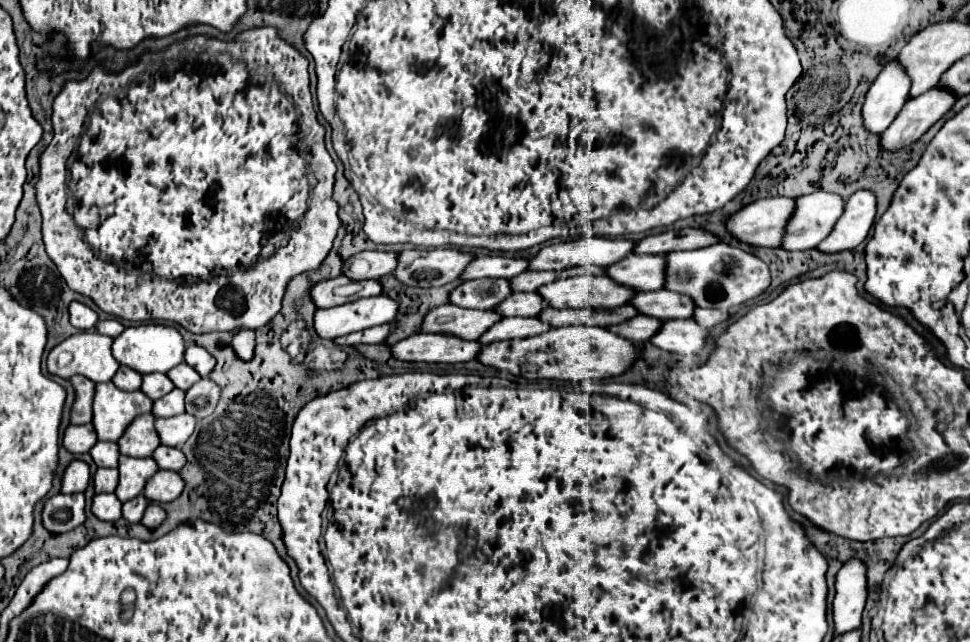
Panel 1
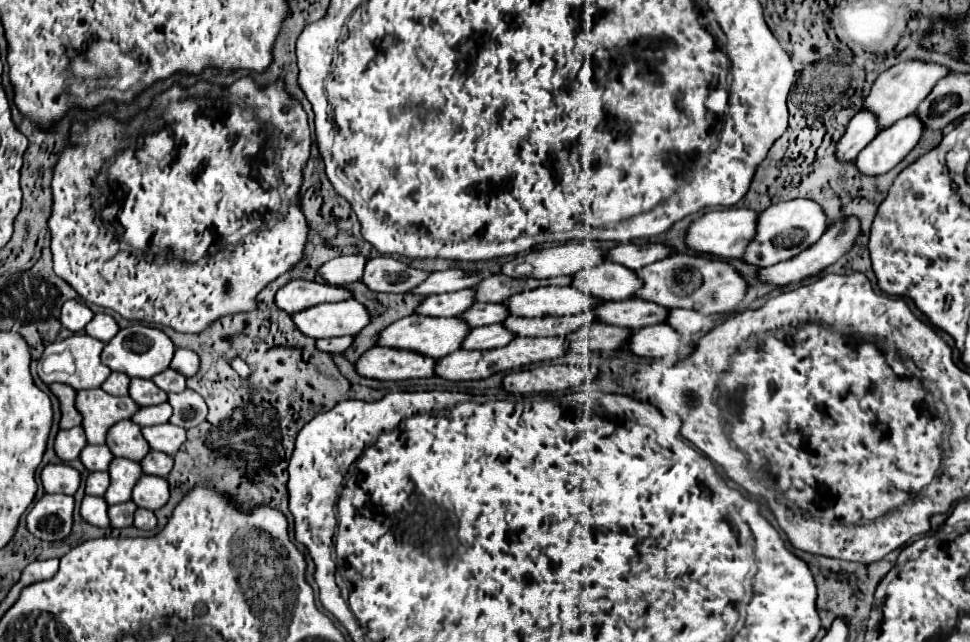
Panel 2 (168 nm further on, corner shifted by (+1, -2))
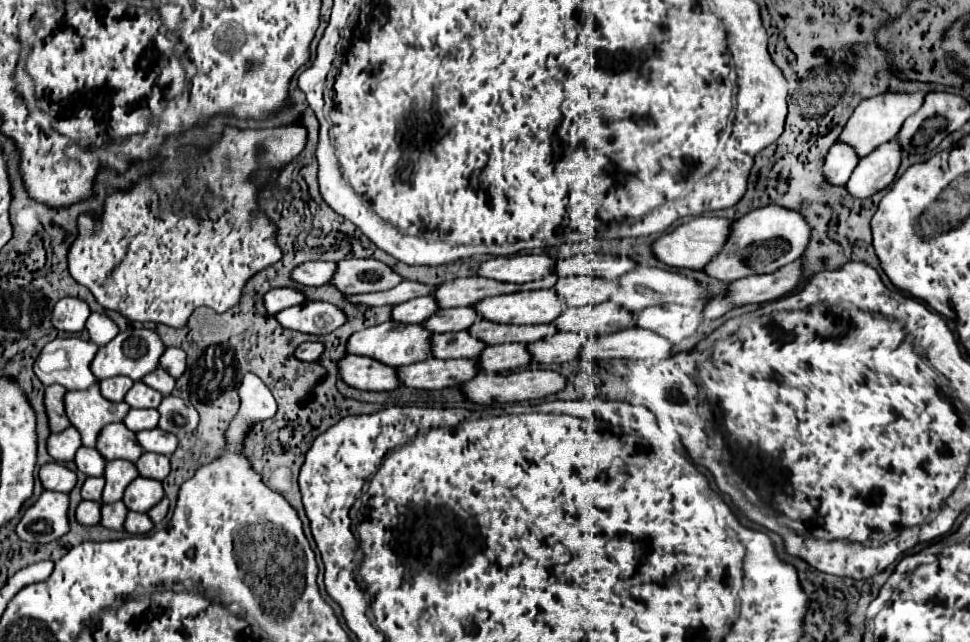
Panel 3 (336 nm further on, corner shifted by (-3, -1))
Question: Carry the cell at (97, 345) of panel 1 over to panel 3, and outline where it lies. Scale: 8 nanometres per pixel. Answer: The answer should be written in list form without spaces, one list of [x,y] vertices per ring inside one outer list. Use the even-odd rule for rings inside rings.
[[[56,338],[48,342],[48,346],[64,348],[70,366],[62,372],[50,372],[50,374],[44,374],[38,366],[34,366],[34,372],[38,370],[36,376],[44,382],[44,386],[60,384],[66,390],[86,390],[88,386],[98,382],[90,372],[90,360],[98,352],[98,344],[86,342],[80,338]]]

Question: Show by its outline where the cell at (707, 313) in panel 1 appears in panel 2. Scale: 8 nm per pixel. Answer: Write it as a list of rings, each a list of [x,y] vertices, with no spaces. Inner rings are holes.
[[[672,309],[666,323],[670,323],[684,339],[692,339],[692,335],[704,327],[704,321],[706,321],[706,317],[698,311]]]

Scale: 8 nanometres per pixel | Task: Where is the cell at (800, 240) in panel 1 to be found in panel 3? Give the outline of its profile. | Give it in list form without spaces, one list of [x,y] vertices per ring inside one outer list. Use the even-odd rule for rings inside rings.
[[[770,204],[734,220],[730,226],[726,248],[722,248],[702,270],[710,278],[722,282],[734,282],[754,274],[768,274],[798,260],[806,250],[808,240],[810,240],[810,226],[802,218],[802,214],[798,214],[796,210],[786,210],[782,206]]]

